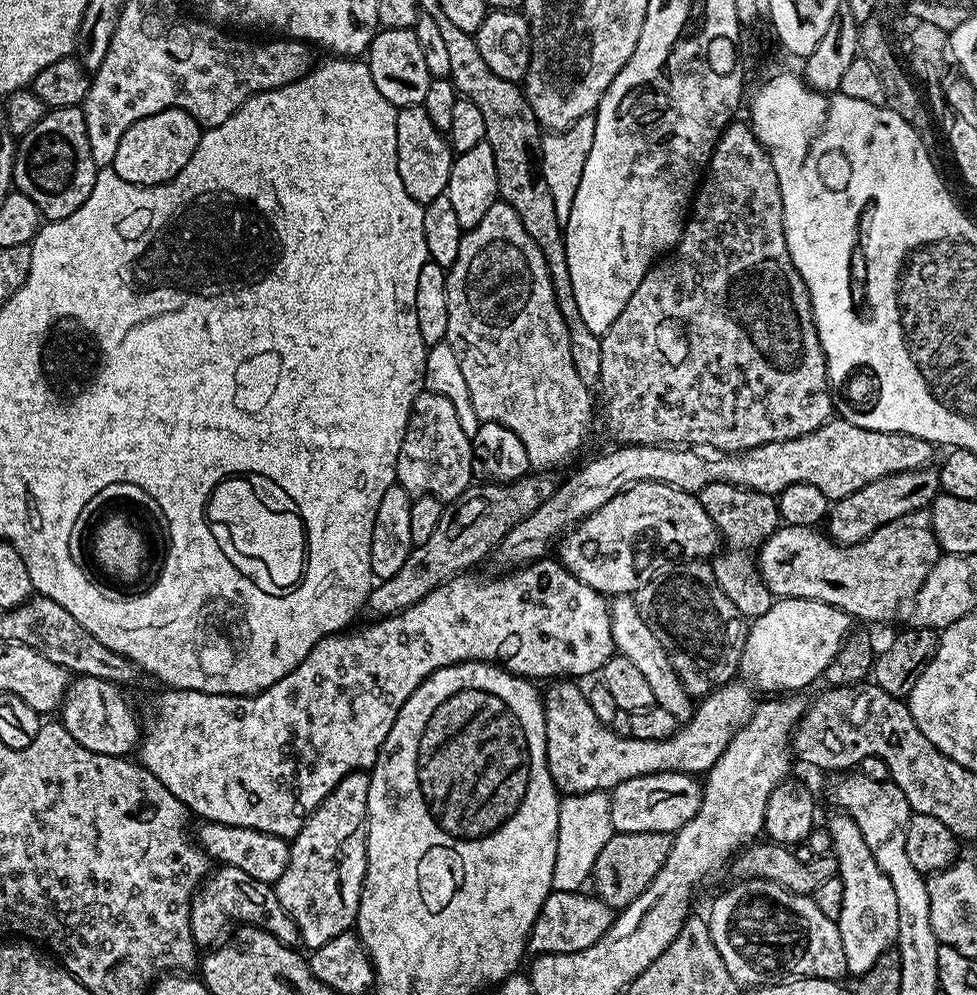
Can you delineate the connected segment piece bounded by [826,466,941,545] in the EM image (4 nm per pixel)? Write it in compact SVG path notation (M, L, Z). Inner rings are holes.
M925 466L883 476L862 486L862 490L854 490L854 494L846 494L846 498L831 505L826 517L827 535L837 544L857 544L870 538L874 530L894 522L894 518L902 518L902 514L925 511L939 495L940 474L935 467Z

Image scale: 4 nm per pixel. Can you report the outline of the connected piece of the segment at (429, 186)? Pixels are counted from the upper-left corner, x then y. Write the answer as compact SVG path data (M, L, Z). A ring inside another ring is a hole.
M422 106L399 109L396 121L398 122L398 175L402 177L402 186L406 186L406 194L410 194L410 198L414 198L419 204L434 202L434 198L445 195L448 190L448 179L454 159L448 137L438 130L438 126L434 126L434 122L430 122L430 114L426 114Z

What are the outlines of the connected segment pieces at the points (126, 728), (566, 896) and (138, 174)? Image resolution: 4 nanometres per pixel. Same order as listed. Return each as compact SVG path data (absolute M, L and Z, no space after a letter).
M81 676L73 679L62 705L64 728L91 752L123 757L135 753L142 735L142 724L136 721L136 712L131 702L124 697L124 692L121 685L98 678Z
M555 890L548 895L534 922L532 933L528 936L527 951L529 953L545 956L559 952L586 950L586 946L594 946L598 938L602 938L611 930L614 923L614 909L606 902L602 902L595 894L584 895L583 891L558 892Z
M167 108L158 114L150 114L134 122L134 126L122 134L111 168L118 178L126 178L126 182L131 184L164 184L173 180L182 166L190 162L190 154L194 154L201 135L202 125L180 108Z

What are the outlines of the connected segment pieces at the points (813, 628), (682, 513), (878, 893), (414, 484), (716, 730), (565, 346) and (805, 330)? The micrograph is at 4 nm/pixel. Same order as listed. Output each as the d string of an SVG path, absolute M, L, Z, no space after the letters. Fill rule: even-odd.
M810 598L773 599L770 610L766 610L766 614L755 617L747 629L738 669L739 675L749 685L757 689L765 688L768 694L792 694L797 690L804 690L800 688L814 683L815 680L819 681L823 677L832 659L844 647L850 635L848 623L850 623L848 613L826 602L818 602Z
M647 480L609 495L606 506L594 510L594 514L590 514L578 530L569 531L559 541L558 560L586 586L615 598L635 594L642 586L653 583L657 579L656 572L662 571L671 560L680 560L684 555L692 556L688 558L708 558L716 548L716 540L718 529L693 493Z
M836 814L826 821L829 834L832 835L832 849L836 858L836 870L842 882L842 914L838 921L842 934L842 951L846 954L848 976L859 978L864 976L882 954L896 944L898 934L898 898L894 898L894 886L890 886L890 878L878 866L870 846L866 846L866 838L862 838L862 830L846 814Z
M427 390L417 396L402 438L402 450L398 450L396 483L401 484L413 498L436 496L445 502L455 502L472 487L472 442L462 430L450 398Z
M568 678L553 683L549 692L543 693L544 717L546 718L546 754L548 755L548 769L552 775L557 789L561 793L574 792L608 792L626 782L630 778L642 775L658 775L660 772L684 772L689 774L707 774L722 758L730 738L742 727L756 712L758 707L757 693L747 683L733 682L723 684L714 692L699 701L692 713L691 720L681 723L673 736L664 740L638 740L632 736L619 736L611 726L602 723L598 714L594 714L590 706L585 689L575 688L573 681Z
M497 202L490 206L490 210L486 210L486 215L483 216L482 222L478 222L478 226L467 229L464 236L460 239L458 246L458 258L453 262L452 267L447 269L446 279L448 282L448 297L446 298L446 306L448 307L448 334L446 337L447 344L456 351L458 358L458 366L462 366L462 378L466 378L466 387L470 389L470 402L474 402L474 414L477 421L483 422L499 422L502 426L506 426L510 430L514 430L514 434L518 434L518 438L522 438L522 446L526 446L526 454L528 455L529 465L536 470L552 470L548 468L556 468L559 464L564 464L567 460L572 460L576 456L576 451L584 444L584 439L588 436L588 427L592 424L592 396L589 385L582 382L582 378L578 378L578 370L574 370L574 358L570 358L570 338L566 330L566 322L562 318L562 314L558 310L558 302L554 294L554 286L552 279L548 273L546 266L546 258L542 258L542 250L538 250L538 246L534 246L534 238L530 238L530 234L526 234L526 226L522 226L522 222L518 218L518 214L514 214L514 210L506 203Z
M738 118L733 119L733 121L724 128L722 135L719 136L719 142L717 142L708 162L707 169L703 173L702 187L697 191L694 197L690 215L684 226L684 233L680 236L680 240L676 243L676 247L652 265L652 269L646 274L646 278L642 278L642 282L638 282L638 290L634 290L634 294L630 294L630 302L626 302L626 306L622 306L622 314L618 314L618 318L614 318L610 330L606 330L604 335L600 337L600 345L602 346L602 374L600 375L598 391L600 391L601 398L604 399L604 428L614 439L616 439L616 442L619 442L621 445L659 444L661 446L692 446L699 442L701 445L710 448L720 448L723 452L748 452L752 448L757 448L758 446L769 444L770 442L782 442L783 440L793 440L799 436L805 436L814 430L818 430L821 426L827 424L829 420L833 419L834 405L832 402L832 389L828 386L826 358L824 357L824 351L822 350L822 342L818 338L818 330L816 329L816 323L814 322L810 294L806 290L806 282L798 274L798 270L790 258L790 250L786 246L784 207L782 206L782 194L780 193L778 174L774 174L772 159L768 157L768 152L761 147L759 140L752 132L751 125L747 121L740 122L739 120L740 119Z

